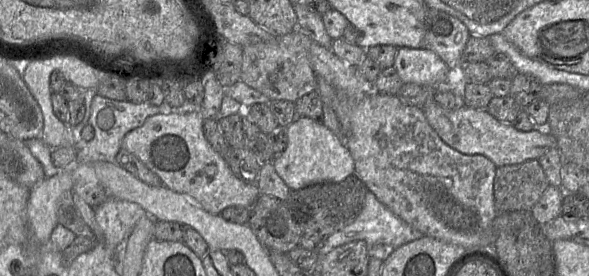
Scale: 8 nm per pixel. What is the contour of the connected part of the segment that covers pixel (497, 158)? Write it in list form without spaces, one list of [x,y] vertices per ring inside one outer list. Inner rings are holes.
[[[431,99],[422,107],[422,110],[430,126],[447,145],[463,154],[484,155],[497,167],[537,160],[548,150],[557,147],[555,137],[545,128],[535,127],[531,131],[520,131],[511,123],[497,120],[484,109],[474,109],[467,105],[445,109]]]

